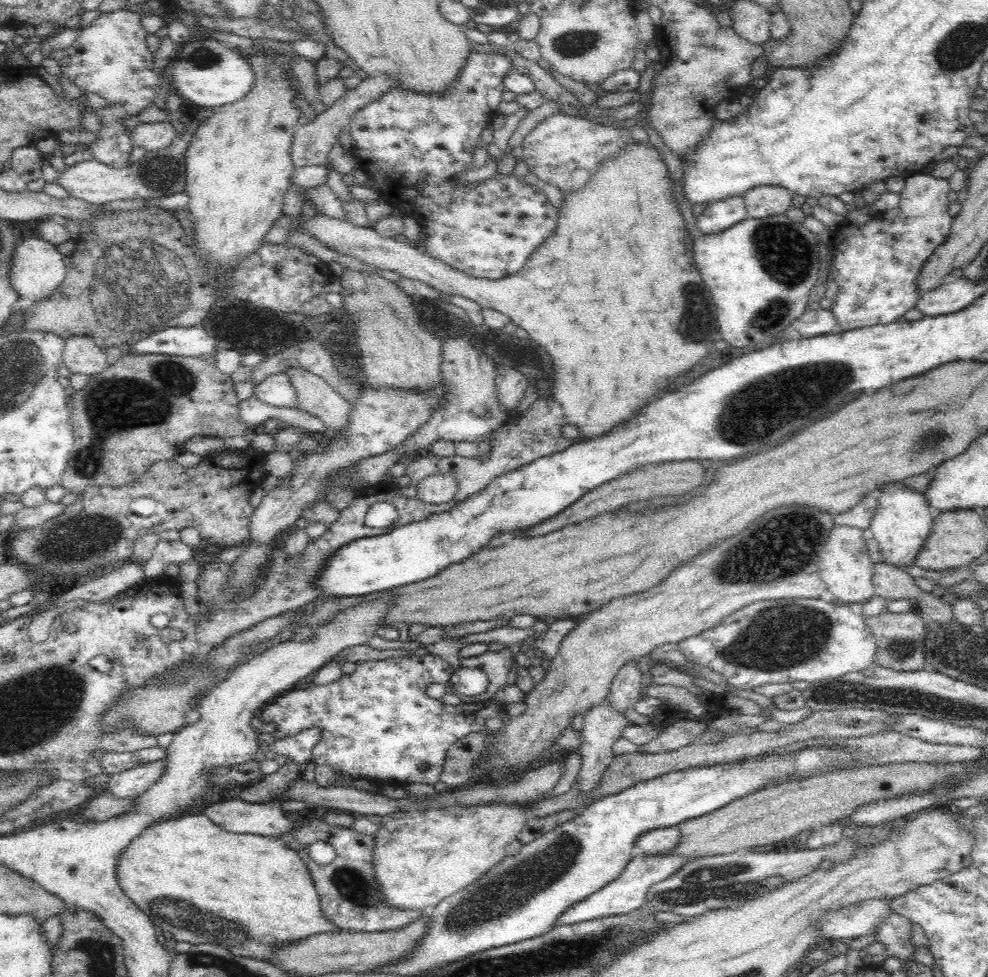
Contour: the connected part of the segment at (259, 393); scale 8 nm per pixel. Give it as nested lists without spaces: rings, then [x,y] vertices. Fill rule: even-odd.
[[[284,371],[268,375],[254,386],[253,395],[270,406],[299,409],[295,386]]]

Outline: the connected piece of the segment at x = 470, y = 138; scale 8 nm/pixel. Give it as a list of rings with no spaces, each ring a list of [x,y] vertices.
[[[473,52],[468,62],[464,64],[464,70],[460,72],[459,77],[456,79],[456,84],[450,86],[444,96],[429,96],[428,94],[416,94],[414,92],[407,92],[406,90],[391,89],[389,92],[382,94],[379,98],[376,98],[376,101],[370,102],[367,106],[364,106],[362,110],[354,114],[348,126],[352,142],[354,143],[354,146],[351,147],[351,154],[356,158],[358,165],[367,171],[368,178],[374,180],[374,182],[378,182],[381,187],[378,192],[380,196],[394,206],[402,206],[408,215],[413,215],[419,220],[419,224],[421,224],[423,230],[428,231],[428,239],[426,242],[427,253],[434,258],[439,258],[448,266],[457,268],[466,274],[471,274],[478,278],[491,278],[492,280],[517,273],[521,267],[524,266],[528,257],[555,233],[559,219],[556,207],[548,201],[543,190],[539,187],[526,185],[523,179],[512,175],[499,176],[495,174],[494,177],[483,181],[461,184],[454,178],[461,172],[466,171],[468,166],[472,164],[472,155],[475,152],[476,143],[480,139],[480,134],[497,113],[497,106],[502,101],[502,95],[505,92],[504,77],[508,75],[510,70],[514,70],[514,65],[512,65],[512,59],[510,59],[506,53],[492,52],[480,54],[480,52]]]

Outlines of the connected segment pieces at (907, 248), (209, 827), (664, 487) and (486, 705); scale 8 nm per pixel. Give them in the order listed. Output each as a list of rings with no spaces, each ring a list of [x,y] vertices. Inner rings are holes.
[[[916,173],[913,176],[905,178],[905,186],[899,192],[901,199],[897,207],[890,210],[882,211],[872,220],[864,225],[840,224],[838,228],[833,230],[831,236],[831,246],[835,250],[834,264],[833,264],[833,280],[838,285],[838,294],[836,294],[836,301],[829,309],[833,312],[837,322],[837,330],[847,331],[859,328],[866,328],[874,325],[887,325],[891,322],[900,320],[901,316],[907,311],[917,307],[920,298],[920,289],[916,289],[916,276],[920,274],[920,266],[928,260],[928,256],[932,254],[932,250],[940,243],[948,238],[948,232],[951,226],[951,217],[949,216],[949,192],[951,191],[950,184],[946,178],[936,178],[928,173]]]
[[[205,814],[160,820],[132,838],[132,842],[116,858],[116,881],[128,899],[148,915],[152,924],[172,932],[173,939],[195,945],[220,944],[236,956],[266,961],[272,954],[272,944],[296,942],[312,934],[337,930],[336,925],[322,917],[320,897],[314,888],[310,871],[295,850],[288,848],[276,837],[228,832],[214,824]],[[208,914],[214,914],[214,918],[218,916],[222,920],[196,918]]]
[[[682,460],[672,461],[671,463],[662,463],[658,466],[644,466],[639,468],[634,474],[621,475],[619,478],[609,480],[600,486],[596,486],[578,498],[576,502],[562,510],[559,514],[553,515],[547,520],[541,521],[539,524],[533,525],[526,531],[520,534],[520,537],[534,538],[536,536],[544,536],[561,530],[566,526],[583,522],[588,518],[599,516],[600,514],[614,512],[615,509],[620,509],[628,503],[635,503],[649,500],[655,496],[666,497],[670,495],[683,495],[692,491],[696,486],[703,484],[705,480],[706,469],[698,460]]]
[[[431,653],[424,656],[410,655],[356,662],[352,673],[341,673],[339,678],[326,684],[316,684],[309,677],[303,681],[310,682],[306,684],[306,688],[292,690],[284,696],[276,696],[276,700],[272,704],[266,704],[257,715],[263,723],[274,723],[275,729],[271,734],[275,740],[294,736],[312,727],[318,728],[320,739],[313,747],[312,760],[318,765],[333,768],[339,774],[376,781],[382,785],[399,786],[406,783],[434,785],[440,781],[446,752],[450,750],[452,744],[467,734],[481,732],[487,735],[486,747],[489,747],[491,740],[501,733],[501,729],[489,732],[486,730],[485,722],[490,718],[499,718],[505,725],[514,717],[508,713],[507,706],[510,702],[506,700],[490,698],[478,702],[461,702],[454,706],[426,694],[429,684],[448,683],[456,670],[444,658]]]

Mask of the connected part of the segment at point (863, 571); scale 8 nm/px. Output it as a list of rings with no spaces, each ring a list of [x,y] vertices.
[[[836,525],[830,532],[824,551],[819,556],[818,571],[827,590],[834,596],[833,602],[851,605],[864,602],[875,595],[872,583],[874,562],[869,555],[868,537],[868,531],[846,525]]]

